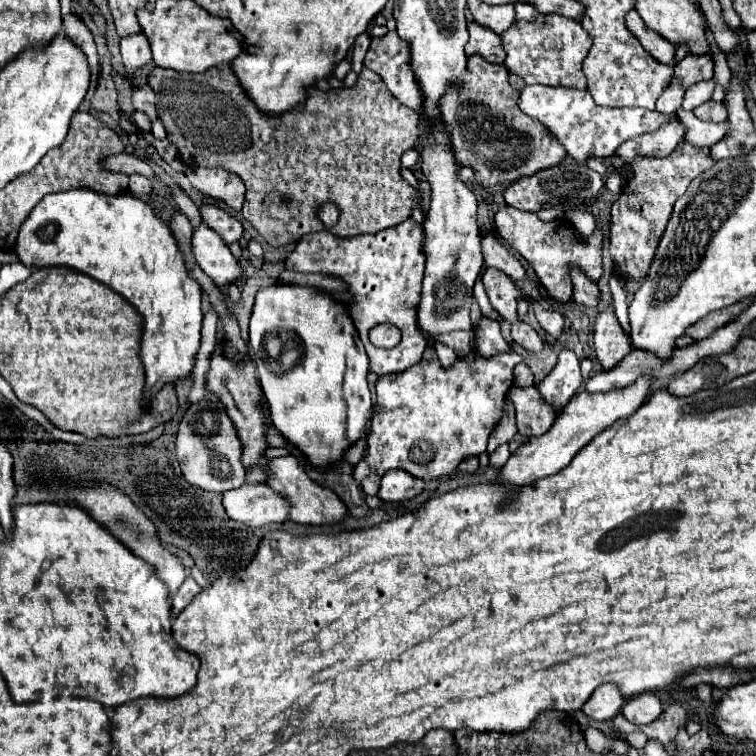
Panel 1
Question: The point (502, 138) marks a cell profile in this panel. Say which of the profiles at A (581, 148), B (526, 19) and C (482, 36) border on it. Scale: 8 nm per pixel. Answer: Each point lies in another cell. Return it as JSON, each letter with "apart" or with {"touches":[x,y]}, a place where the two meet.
{"A":{"touches":[541,124]},"B":{"touches":[506,68]},"C":{"touches":[486,59]}}

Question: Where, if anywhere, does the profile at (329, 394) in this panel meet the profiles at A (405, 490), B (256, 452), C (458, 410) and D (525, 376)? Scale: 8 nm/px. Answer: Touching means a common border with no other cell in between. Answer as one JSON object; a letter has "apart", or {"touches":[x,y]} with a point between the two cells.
{"A":"apart","B":{"touches":[259,382]},"C":{"touches":[370,421]},"D":"apart"}

